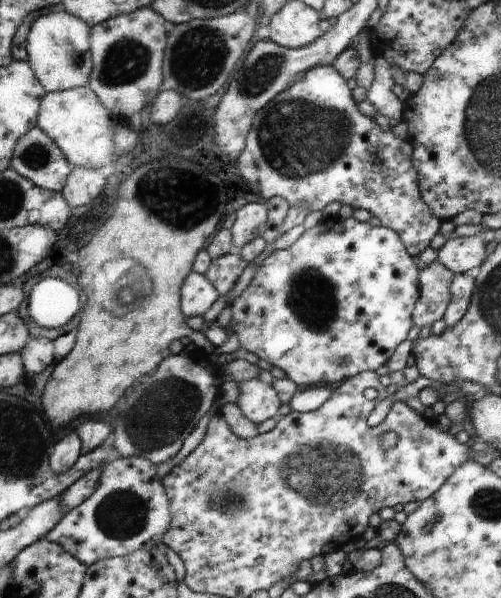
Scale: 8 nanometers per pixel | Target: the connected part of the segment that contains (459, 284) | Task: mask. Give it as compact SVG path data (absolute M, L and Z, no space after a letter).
M474 273L454 277L454 281L450 283L450 303L448 303L448 307L442 315L442 321L446 323L446 329L454 327L462 319L462 315L468 309L472 291L474 291Z

